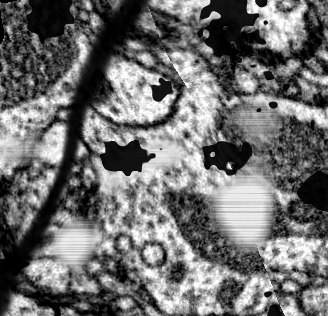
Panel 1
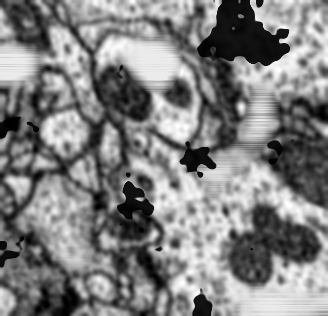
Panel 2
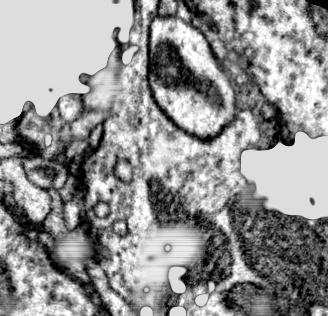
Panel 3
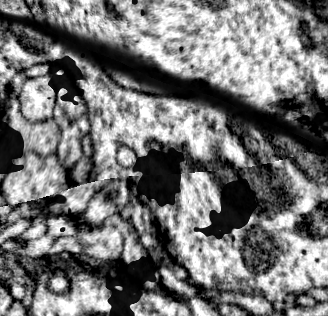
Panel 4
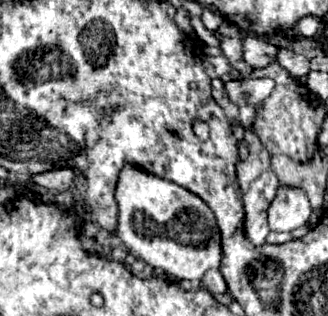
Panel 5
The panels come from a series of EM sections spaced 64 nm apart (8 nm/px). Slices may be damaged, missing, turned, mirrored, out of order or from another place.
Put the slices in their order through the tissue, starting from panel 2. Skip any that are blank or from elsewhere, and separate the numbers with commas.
2, 5, 4, 3, 1

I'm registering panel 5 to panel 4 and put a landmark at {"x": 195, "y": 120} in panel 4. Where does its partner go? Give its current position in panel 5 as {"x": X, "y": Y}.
{"x": 123, "y": 149}

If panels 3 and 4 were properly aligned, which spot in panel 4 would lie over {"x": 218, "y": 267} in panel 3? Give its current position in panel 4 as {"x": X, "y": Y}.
{"x": 295, "y": 202}

